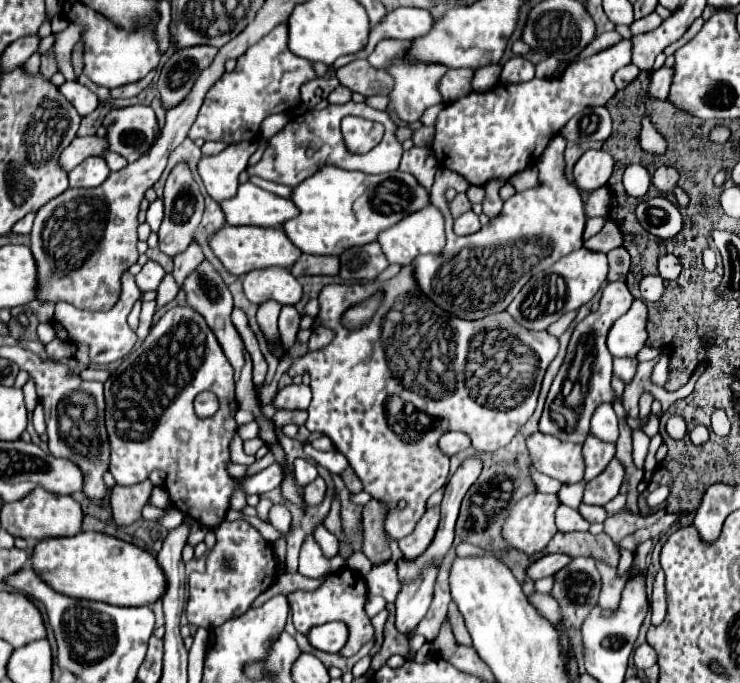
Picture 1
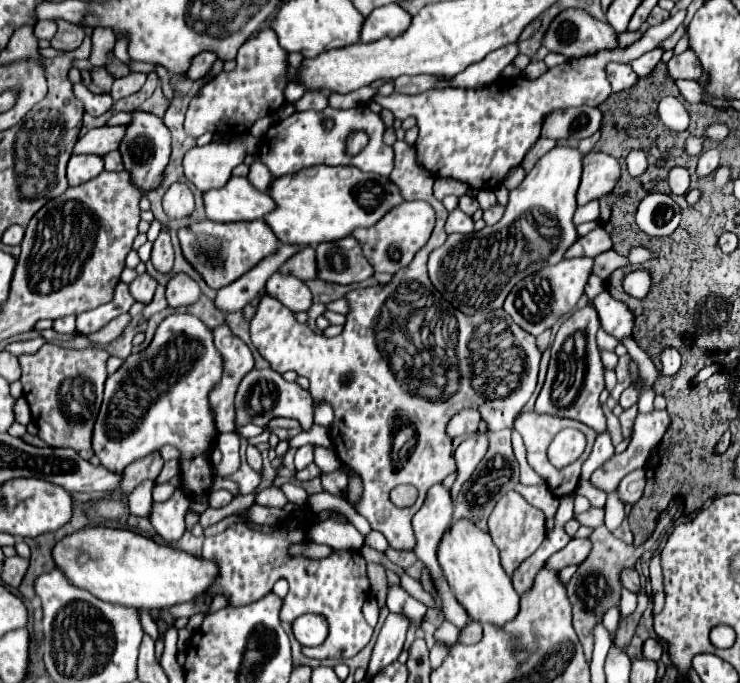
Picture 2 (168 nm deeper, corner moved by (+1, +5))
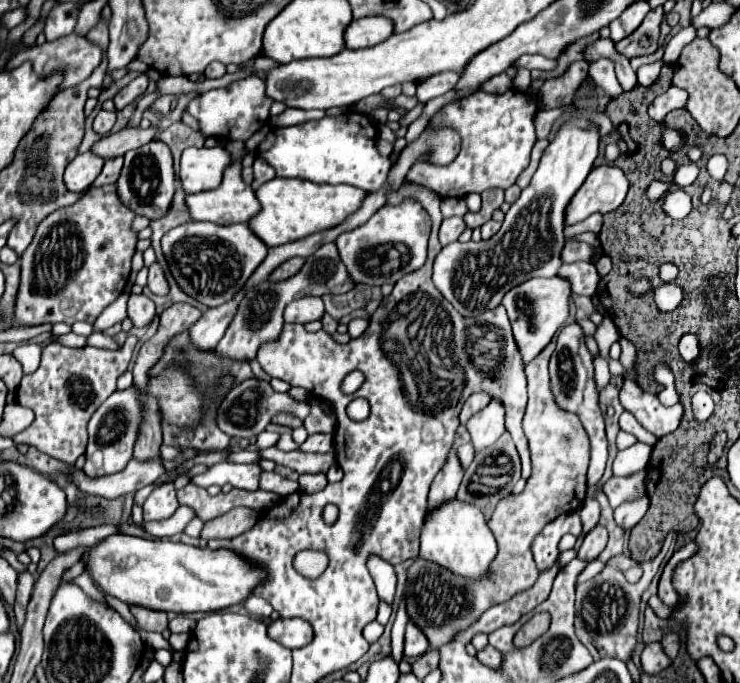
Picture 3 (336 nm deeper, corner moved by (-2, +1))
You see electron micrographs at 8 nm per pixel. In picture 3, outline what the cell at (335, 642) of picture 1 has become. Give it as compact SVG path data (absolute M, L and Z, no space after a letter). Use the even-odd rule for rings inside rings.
M277 619L267 623L267 633L271 639L277 639L287 649L297 649L309 643L313 629L303 619Z

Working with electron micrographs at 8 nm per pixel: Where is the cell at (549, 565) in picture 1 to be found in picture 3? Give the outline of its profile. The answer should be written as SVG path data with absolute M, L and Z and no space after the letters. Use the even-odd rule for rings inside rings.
M597 523L597 525L585 535L583 545L581 545L577 557L579 557L579 559L589 559L589 561L593 561L593 559L599 557L599 553L605 549L605 545L607 545L607 529L605 529L601 523Z

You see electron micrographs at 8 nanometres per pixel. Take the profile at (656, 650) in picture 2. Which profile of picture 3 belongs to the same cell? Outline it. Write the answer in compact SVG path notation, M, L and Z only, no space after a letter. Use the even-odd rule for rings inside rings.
M669 631L667 635L663 635L661 645L665 647L665 653L667 653L671 659L675 659L677 653L679 653L679 647L681 647L681 637L679 637L679 633L677 633L677 631Z

